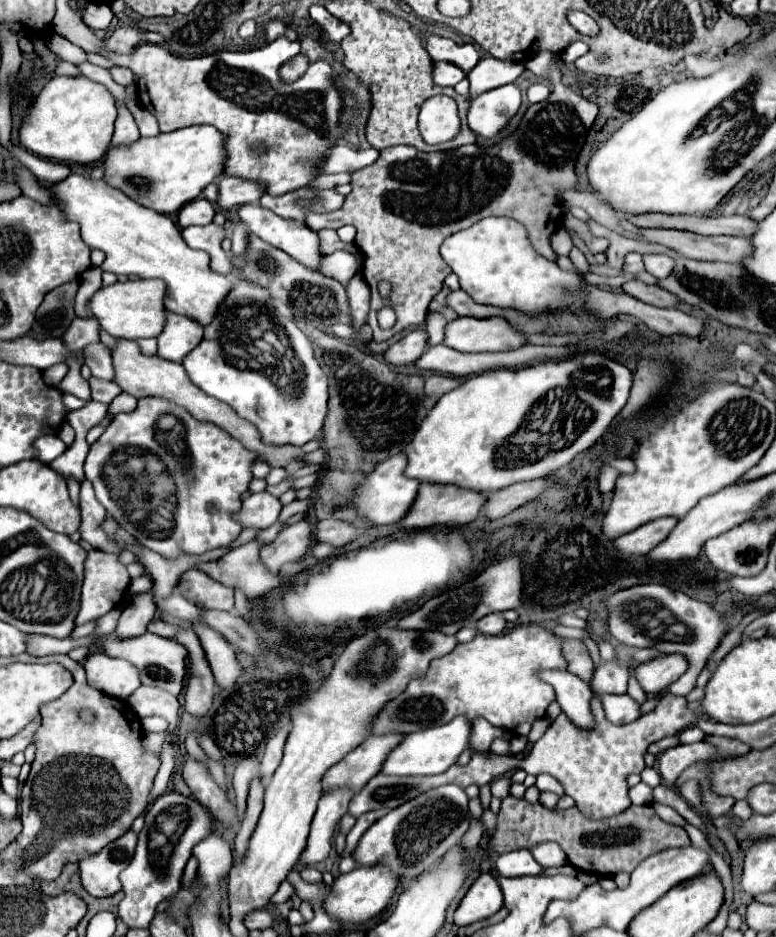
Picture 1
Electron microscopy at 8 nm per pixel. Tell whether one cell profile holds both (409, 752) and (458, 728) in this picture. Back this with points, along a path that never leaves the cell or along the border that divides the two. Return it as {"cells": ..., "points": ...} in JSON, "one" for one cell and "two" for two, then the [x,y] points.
{"cells":"one","points":[[437,751]]}

